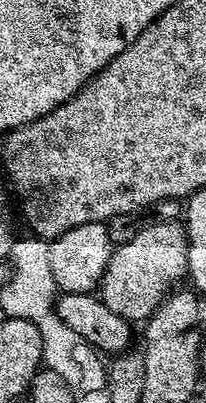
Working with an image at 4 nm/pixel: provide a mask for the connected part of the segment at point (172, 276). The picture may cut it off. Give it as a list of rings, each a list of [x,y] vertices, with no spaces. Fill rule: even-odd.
[[[148,222],[146,227],[129,241],[112,250],[111,260],[101,277],[97,294],[113,313],[128,321],[146,321],[157,308],[180,286],[187,273],[187,228],[179,223]]]

